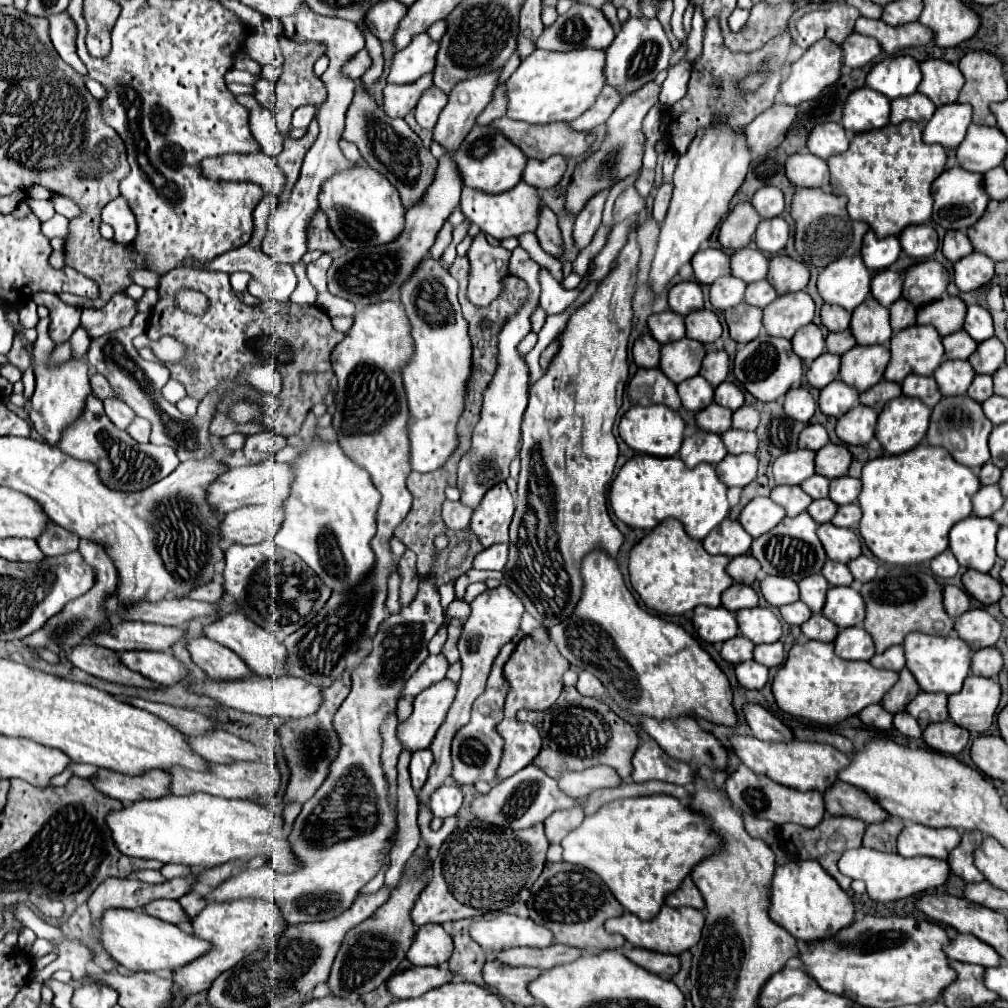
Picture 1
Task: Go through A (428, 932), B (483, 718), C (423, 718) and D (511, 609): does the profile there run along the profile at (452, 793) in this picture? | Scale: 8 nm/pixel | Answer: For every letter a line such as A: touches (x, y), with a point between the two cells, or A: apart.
A: apart
B: touches (456, 783)
C: apart
D: touches (435, 790)

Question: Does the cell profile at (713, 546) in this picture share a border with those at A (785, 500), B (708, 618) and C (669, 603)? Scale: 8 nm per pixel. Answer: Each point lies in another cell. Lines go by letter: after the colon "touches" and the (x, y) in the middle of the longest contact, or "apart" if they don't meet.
A: apart
B: apart
C: touches (713, 554)

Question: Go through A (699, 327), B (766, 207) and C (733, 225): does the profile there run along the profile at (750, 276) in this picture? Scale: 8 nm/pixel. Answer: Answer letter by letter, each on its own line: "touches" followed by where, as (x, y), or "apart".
A: apart
B: apart
C: touches (743, 247)

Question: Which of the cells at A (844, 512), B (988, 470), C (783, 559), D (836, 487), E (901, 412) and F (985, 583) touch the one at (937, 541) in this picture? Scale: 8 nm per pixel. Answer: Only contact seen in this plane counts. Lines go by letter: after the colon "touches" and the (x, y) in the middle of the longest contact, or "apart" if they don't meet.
A: touches (861, 515)
B: touches (979, 478)
C: apart
D: touches (860, 490)
E: touches (907, 450)
F: apart

